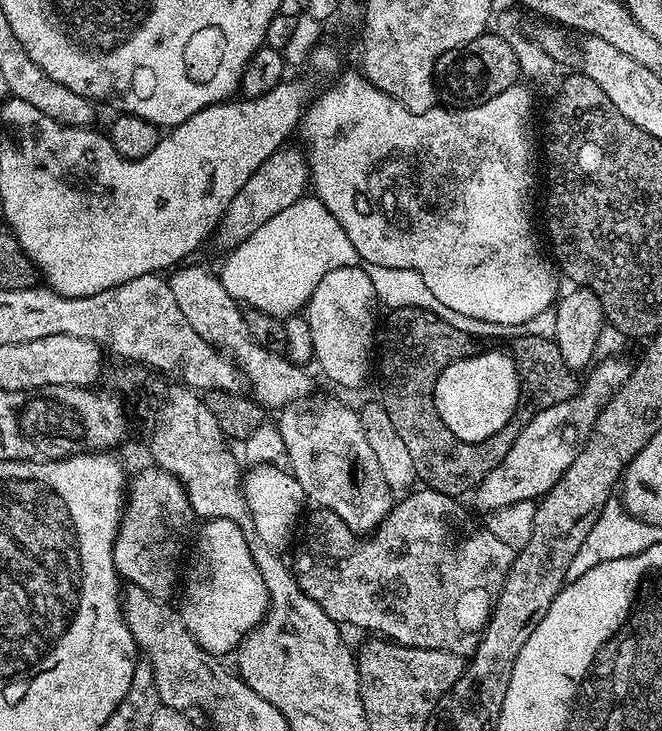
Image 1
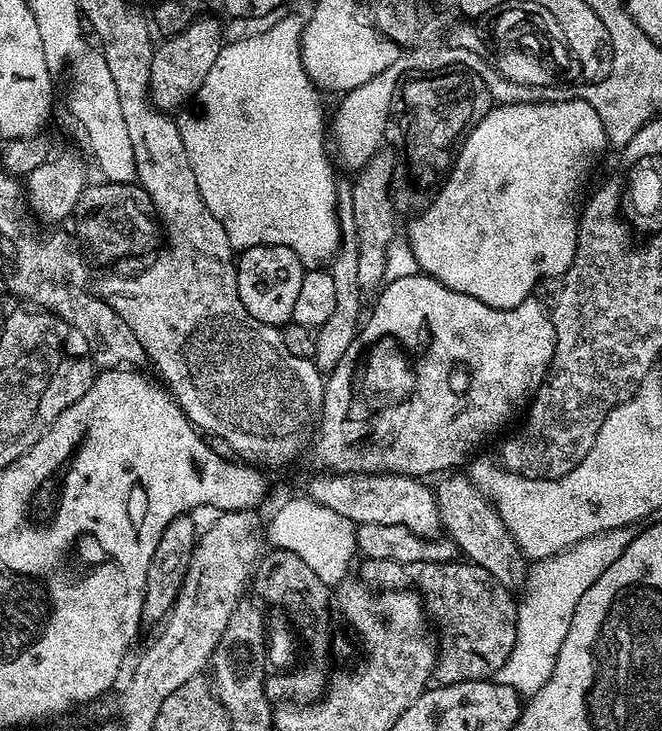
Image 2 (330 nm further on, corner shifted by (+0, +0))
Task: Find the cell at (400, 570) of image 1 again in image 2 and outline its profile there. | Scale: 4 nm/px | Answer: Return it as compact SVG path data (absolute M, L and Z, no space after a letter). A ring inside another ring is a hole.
M365 559L363 561L364 565L360 568L360 573L358 573L359 579L363 583L371 586L373 589L380 590L382 586L388 586L390 590L396 590L392 588L408 588L413 584L418 591L424 595L424 604L426 607L432 611L432 616L436 619L436 624L440 627L440 640L438 636L438 655L436 658L436 668L432 671L432 680L435 681L437 685L441 684L457 684L458 682L474 682L475 680L486 680L495 677L496 672L500 667L510 658L511 650L514 648L515 644L515 630L516 630L516 612L517 612L517 601L512 596L513 593L506 586L502 586L502 582L498 582L494 578L494 574L490 574L490 570L482 570L482 566L473 564L471 562L449 562L447 564L435 564L434 562L410 562L409 564L399 564L398 562L388 562L383 564L381 560L370 560Z

